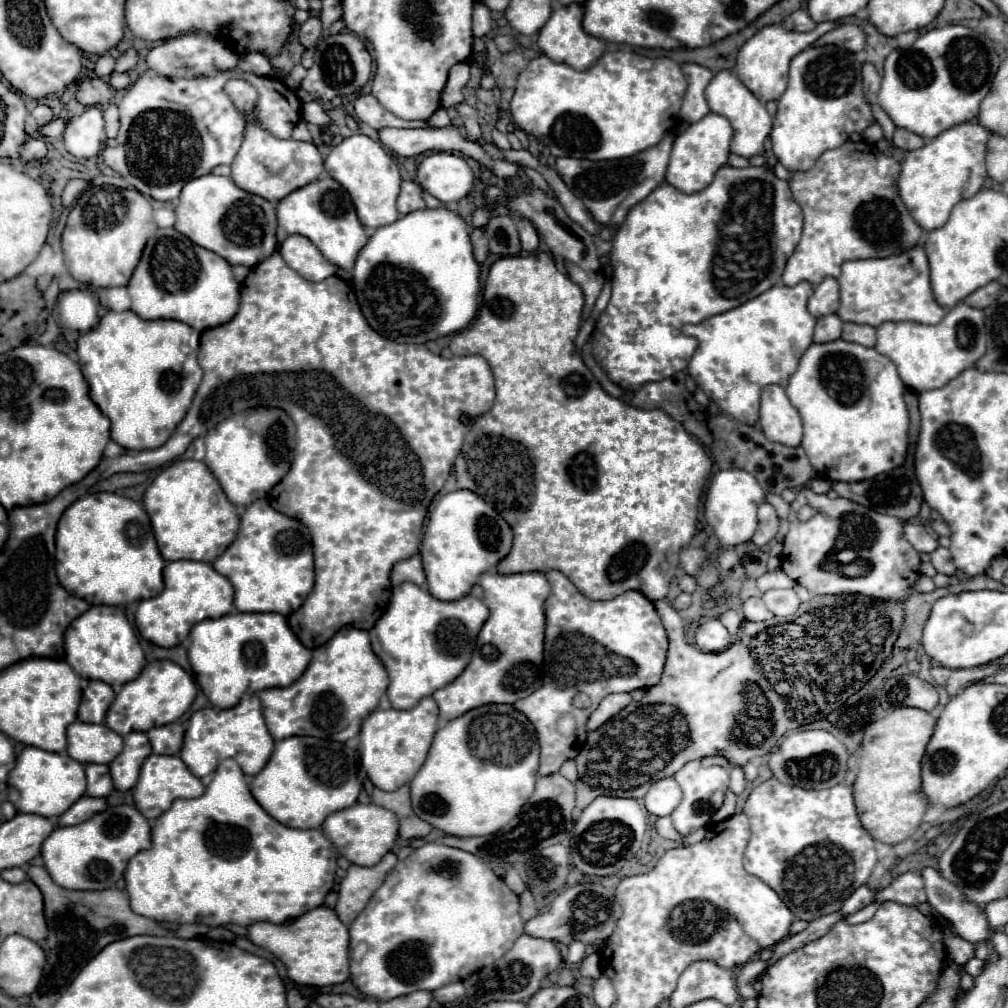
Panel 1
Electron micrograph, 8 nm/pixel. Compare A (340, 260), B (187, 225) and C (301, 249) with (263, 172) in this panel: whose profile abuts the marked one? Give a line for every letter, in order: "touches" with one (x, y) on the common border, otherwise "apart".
A: touches (299, 187)
B: touches (249, 192)
C: apart

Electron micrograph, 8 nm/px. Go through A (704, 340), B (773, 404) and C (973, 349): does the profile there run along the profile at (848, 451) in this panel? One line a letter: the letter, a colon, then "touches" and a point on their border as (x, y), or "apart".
A: touches (797, 364)
B: touches (797, 411)
C: touches (896, 369)

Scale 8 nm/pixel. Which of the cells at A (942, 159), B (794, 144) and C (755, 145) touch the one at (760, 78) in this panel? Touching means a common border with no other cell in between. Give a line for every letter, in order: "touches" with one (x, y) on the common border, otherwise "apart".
A: apart
B: touches (788, 69)
C: touches (747, 88)

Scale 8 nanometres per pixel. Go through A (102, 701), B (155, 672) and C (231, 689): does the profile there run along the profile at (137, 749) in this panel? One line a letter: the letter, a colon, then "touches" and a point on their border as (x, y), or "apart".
A: apart
B: touches (135, 730)
C: apart

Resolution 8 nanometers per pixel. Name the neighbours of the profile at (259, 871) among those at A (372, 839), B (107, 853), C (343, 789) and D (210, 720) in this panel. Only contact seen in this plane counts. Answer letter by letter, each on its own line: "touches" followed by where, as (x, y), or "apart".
A: touches (330, 841)
B: touches (139, 851)
C: touches (272, 815)
D: touches (235, 761)

